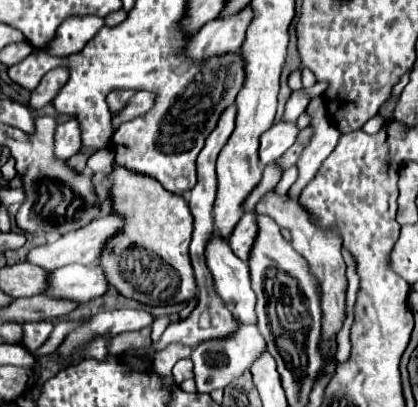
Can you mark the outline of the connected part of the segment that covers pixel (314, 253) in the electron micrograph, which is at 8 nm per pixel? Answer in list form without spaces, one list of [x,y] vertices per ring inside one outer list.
[[[269,191],[257,203],[257,213],[269,215],[271,219],[275,219],[275,223],[279,227],[285,227],[291,233],[293,249],[297,249],[297,253],[301,253],[301,257],[305,257],[309,271],[317,279],[319,293],[321,293],[321,313],[323,313],[323,317],[321,317],[321,347],[323,347],[321,357],[325,357],[325,365],[327,365],[333,361],[333,357],[337,353],[337,333],[341,331],[343,321],[347,317],[347,305],[345,305],[347,277],[345,277],[345,261],[341,255],[341,239],[333,231],[319,229],[313,223],[311,215],[297,205],[297,199],[287,199],[287,195],[279,197],[273,191]]]

